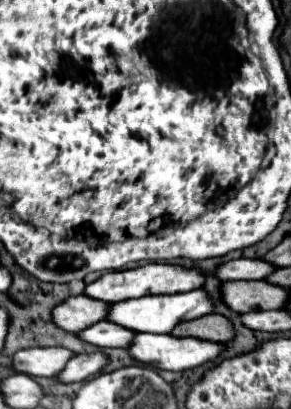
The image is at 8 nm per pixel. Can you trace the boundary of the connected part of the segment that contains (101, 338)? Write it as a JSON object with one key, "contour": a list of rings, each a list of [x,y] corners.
{"contour":[[[104,319],[78,335],[100,349],[106,349],[106,347],[130,347],[136,333],[132,329],[122,329],[122,325],[114,325],[112,321]]]}

